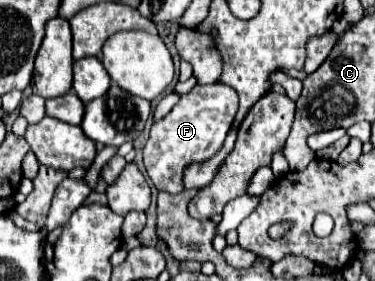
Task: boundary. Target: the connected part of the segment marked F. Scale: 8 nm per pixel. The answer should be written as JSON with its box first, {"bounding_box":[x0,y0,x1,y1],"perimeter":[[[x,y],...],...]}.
{"bounding_box":[143,84,239,194],"perimeter":[[[223,84],[195,86],[189,94],[181,96],[173,110],[151,128],[151,138],[143,150],[145,168],[157,190],[179,194],[183,192],[183,172],[191,164],[207,162],[223,148],[225,136],[235,120],[239,96],[235,88]]]}

